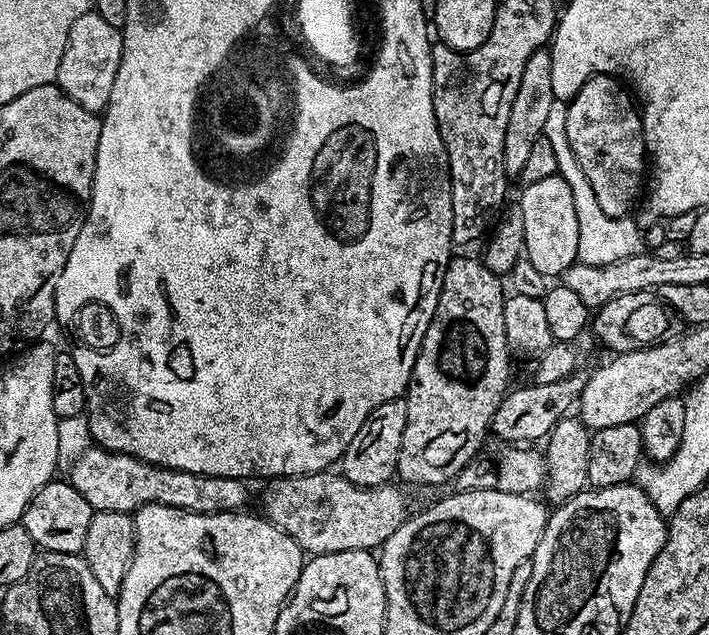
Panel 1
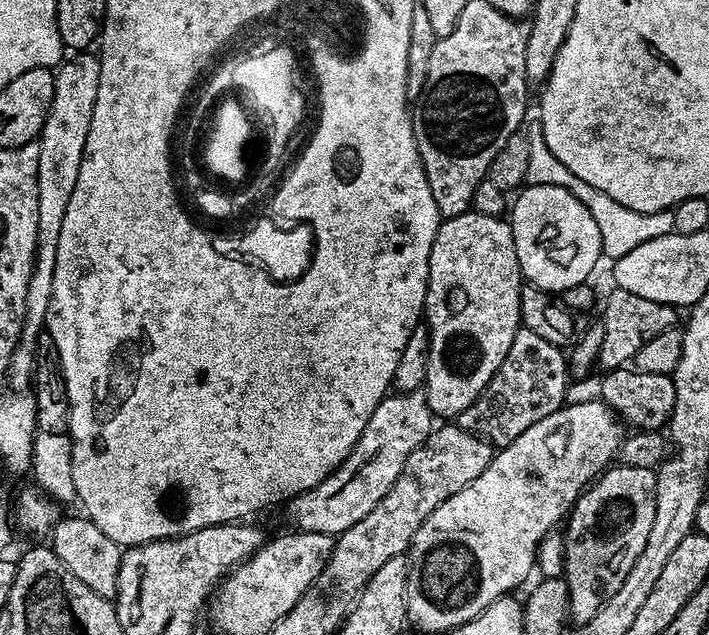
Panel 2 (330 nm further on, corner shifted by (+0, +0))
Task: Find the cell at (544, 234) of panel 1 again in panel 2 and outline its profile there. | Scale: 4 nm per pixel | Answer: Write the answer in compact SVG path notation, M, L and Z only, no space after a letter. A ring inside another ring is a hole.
M528 184L521 187L510 204L510 223L521 277L543 292L559 294L570 286L585 283L596 263L602 260L602 238L594 214L562 186Z

